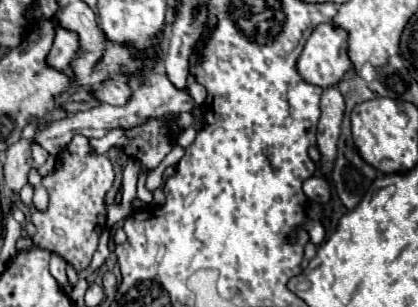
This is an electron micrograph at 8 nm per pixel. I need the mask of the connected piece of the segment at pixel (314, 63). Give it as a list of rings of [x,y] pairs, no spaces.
[[[333,22],[317,26],[305,42],[299,56],[297,70],[305,82],[329,88],[343,80],[353,70],[353,62],[347,54],[349,34]]]

